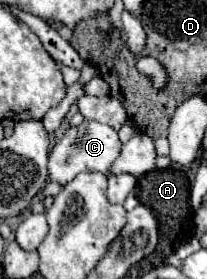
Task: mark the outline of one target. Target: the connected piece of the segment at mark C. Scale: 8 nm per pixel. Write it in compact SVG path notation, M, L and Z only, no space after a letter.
M84 119L82 125L70 127L60 141L50 151L48 159L48 181L58 183L58 185L68 185L78 173L88 171L88 173L108 173L112 163L118 159L122 151L122 143L118 139L118 131L112 129L110 125L98 123L98 121L88 121Z

